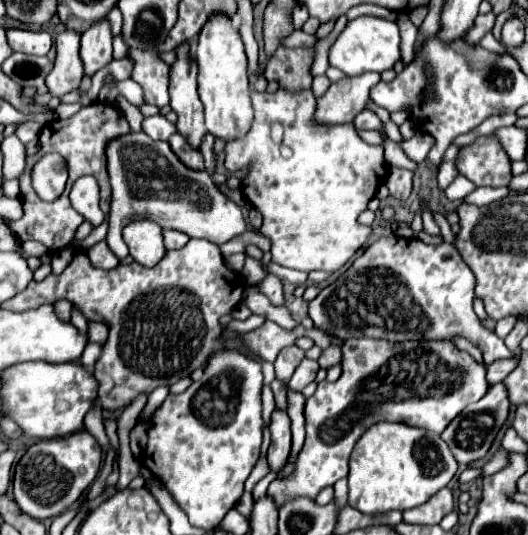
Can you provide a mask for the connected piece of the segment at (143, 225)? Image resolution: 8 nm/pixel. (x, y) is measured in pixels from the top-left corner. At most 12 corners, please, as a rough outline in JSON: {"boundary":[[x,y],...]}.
{"boundary":[[152,220],[124,228],[130,256],[142,266],[162,260],[162,228]]}

